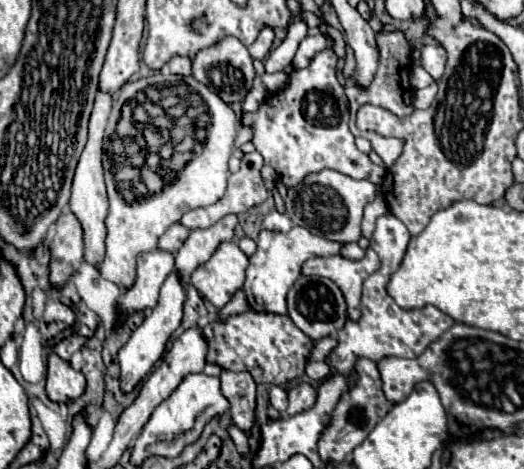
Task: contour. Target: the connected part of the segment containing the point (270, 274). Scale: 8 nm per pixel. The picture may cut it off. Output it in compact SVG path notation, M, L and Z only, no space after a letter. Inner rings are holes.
M294 226L288 234L262 230L256 240L256 252L250 256L250 266L246 268L246 284L244 294L248 304L254 312L272 312L272 314L286 314L286 294L292 284L300 278L300 268L310 256L334 256L338 254L340 244L332 240L314 236L306 228Z

